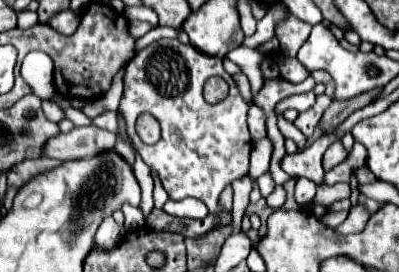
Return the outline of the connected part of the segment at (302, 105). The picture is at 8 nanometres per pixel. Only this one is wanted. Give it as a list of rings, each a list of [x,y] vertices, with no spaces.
[[[305,92],[305,94],[291,94],[287,98],[283,98],[277,106],[275,112],[285,112],[287,108],[295,108],[297,112],[305,112],[315,104],[315,92]]]

